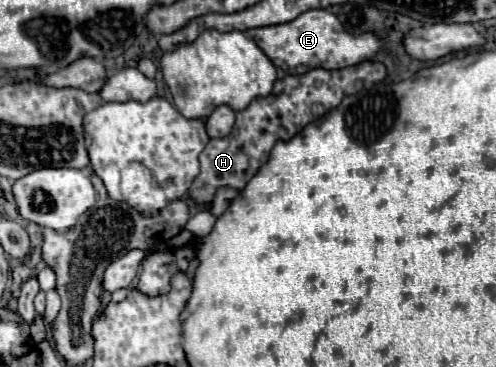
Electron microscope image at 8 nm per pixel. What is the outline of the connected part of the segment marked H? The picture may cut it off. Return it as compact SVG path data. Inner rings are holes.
M363 61L353 67L345 67L339 71L313 69L305 75L285 75L275 81L275 87L269 97L255 99L245 111L237 113L237 121L233 131L223 139L211 139L203 149L201 173L191 185L191 197L197 203L211 201L213 193L221 185L229 185L241 191L249 179L259 171L263 159L269 159L271 149L277 141L289 141L299 135L311 121L323 117L329 109L335 109L345 95L357 93L361 87L371 87L385 77L385 67L377 61Z

